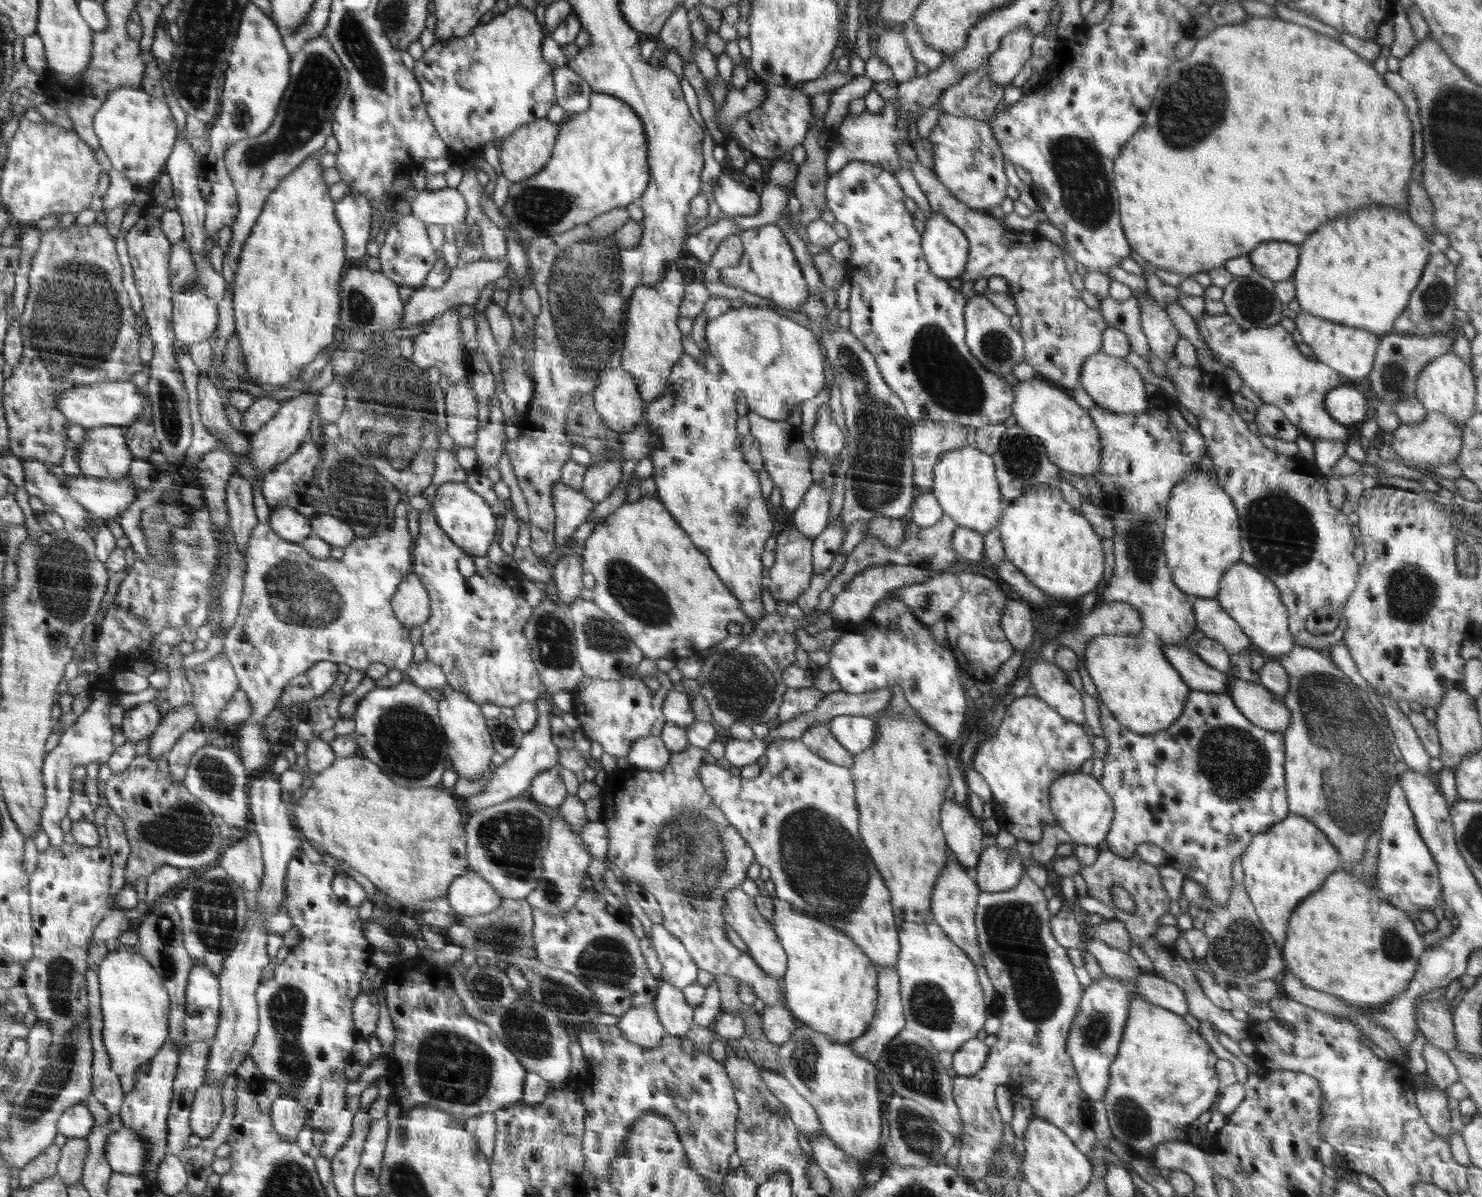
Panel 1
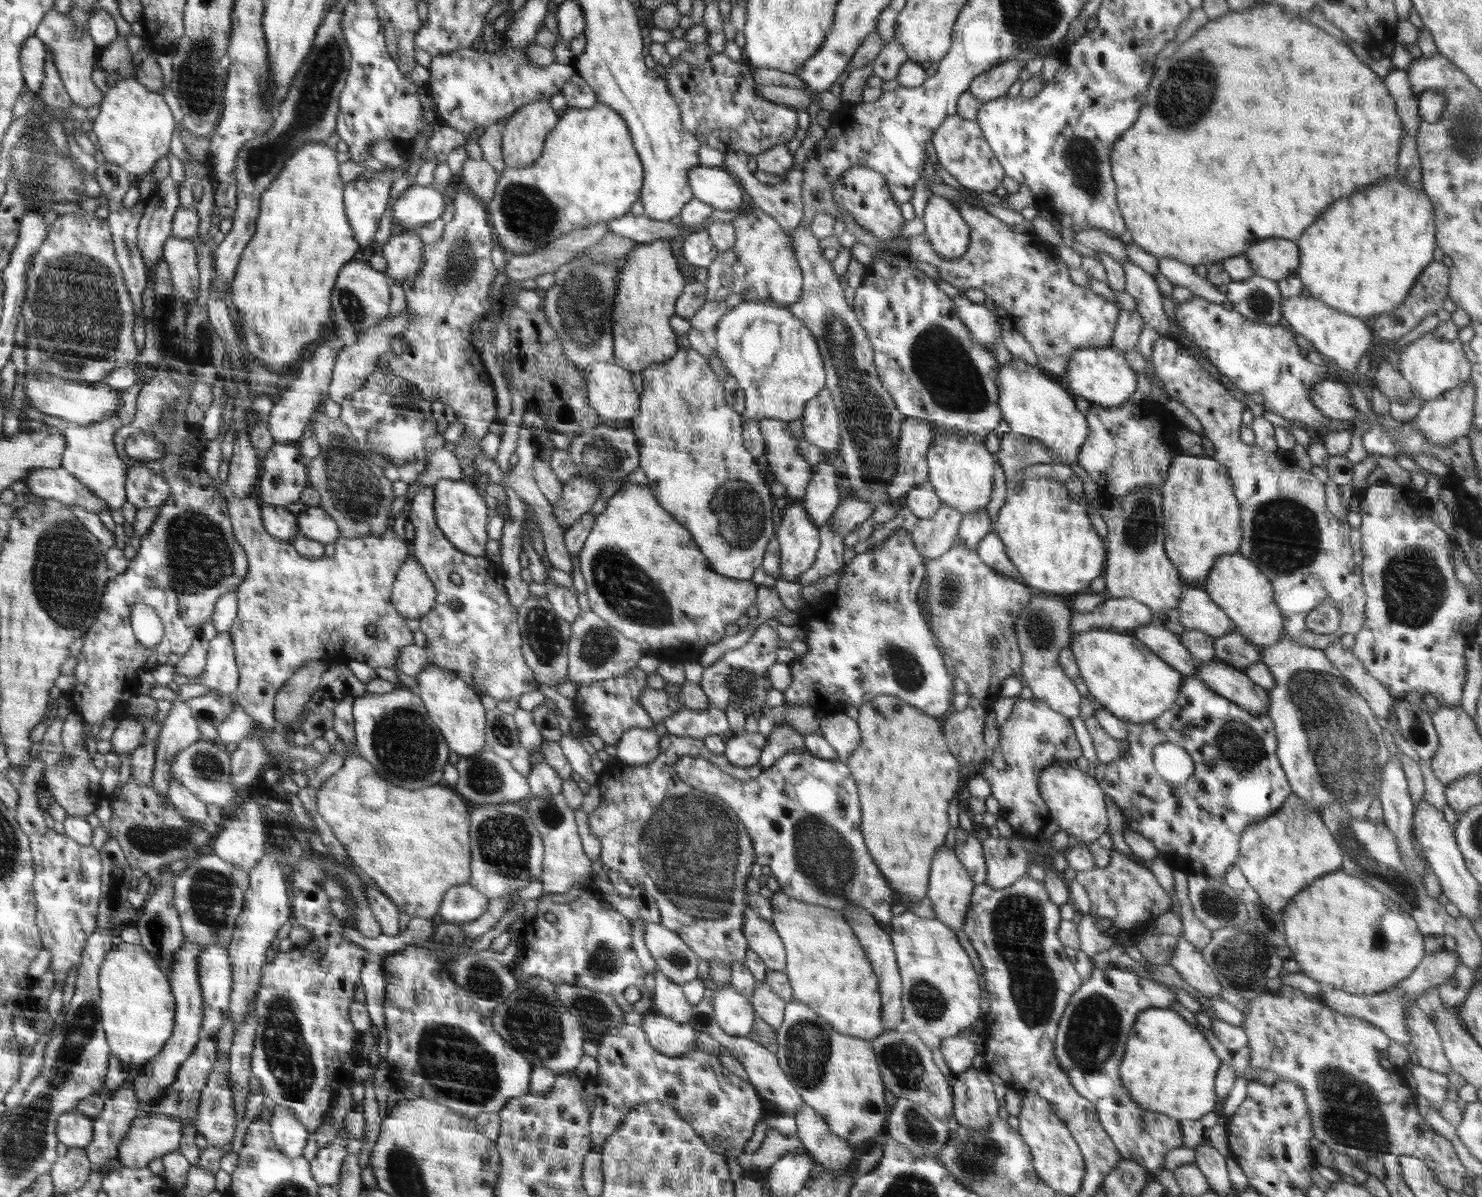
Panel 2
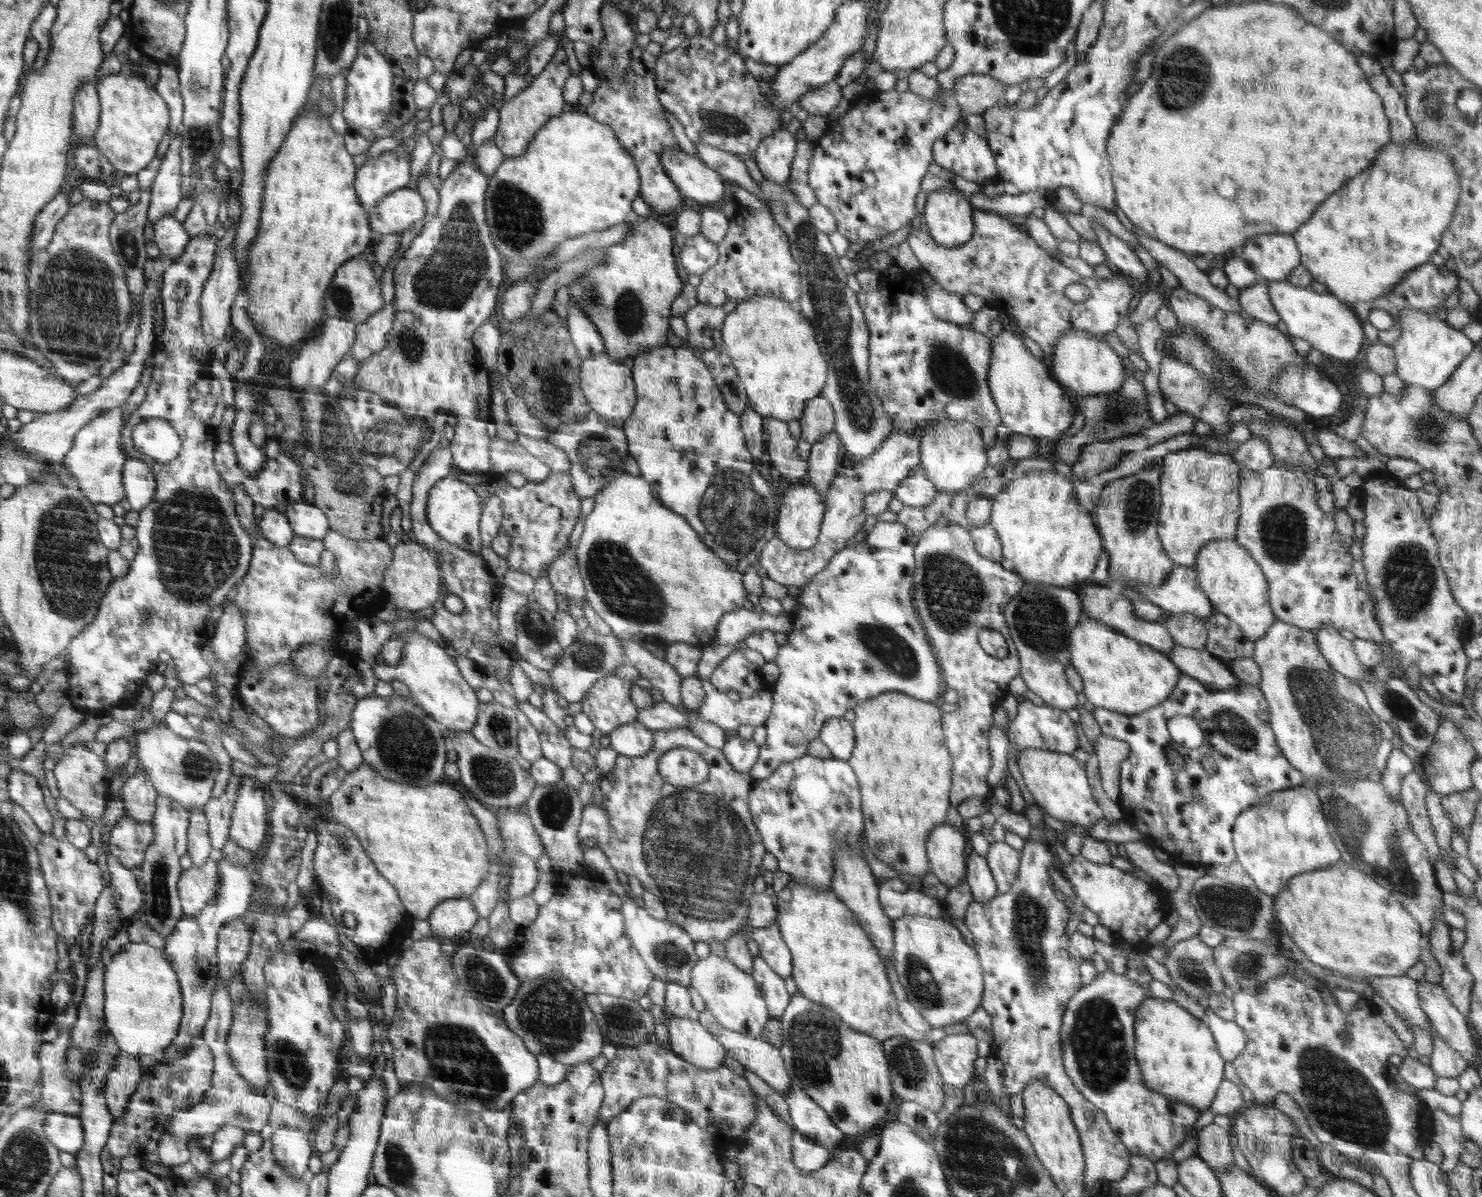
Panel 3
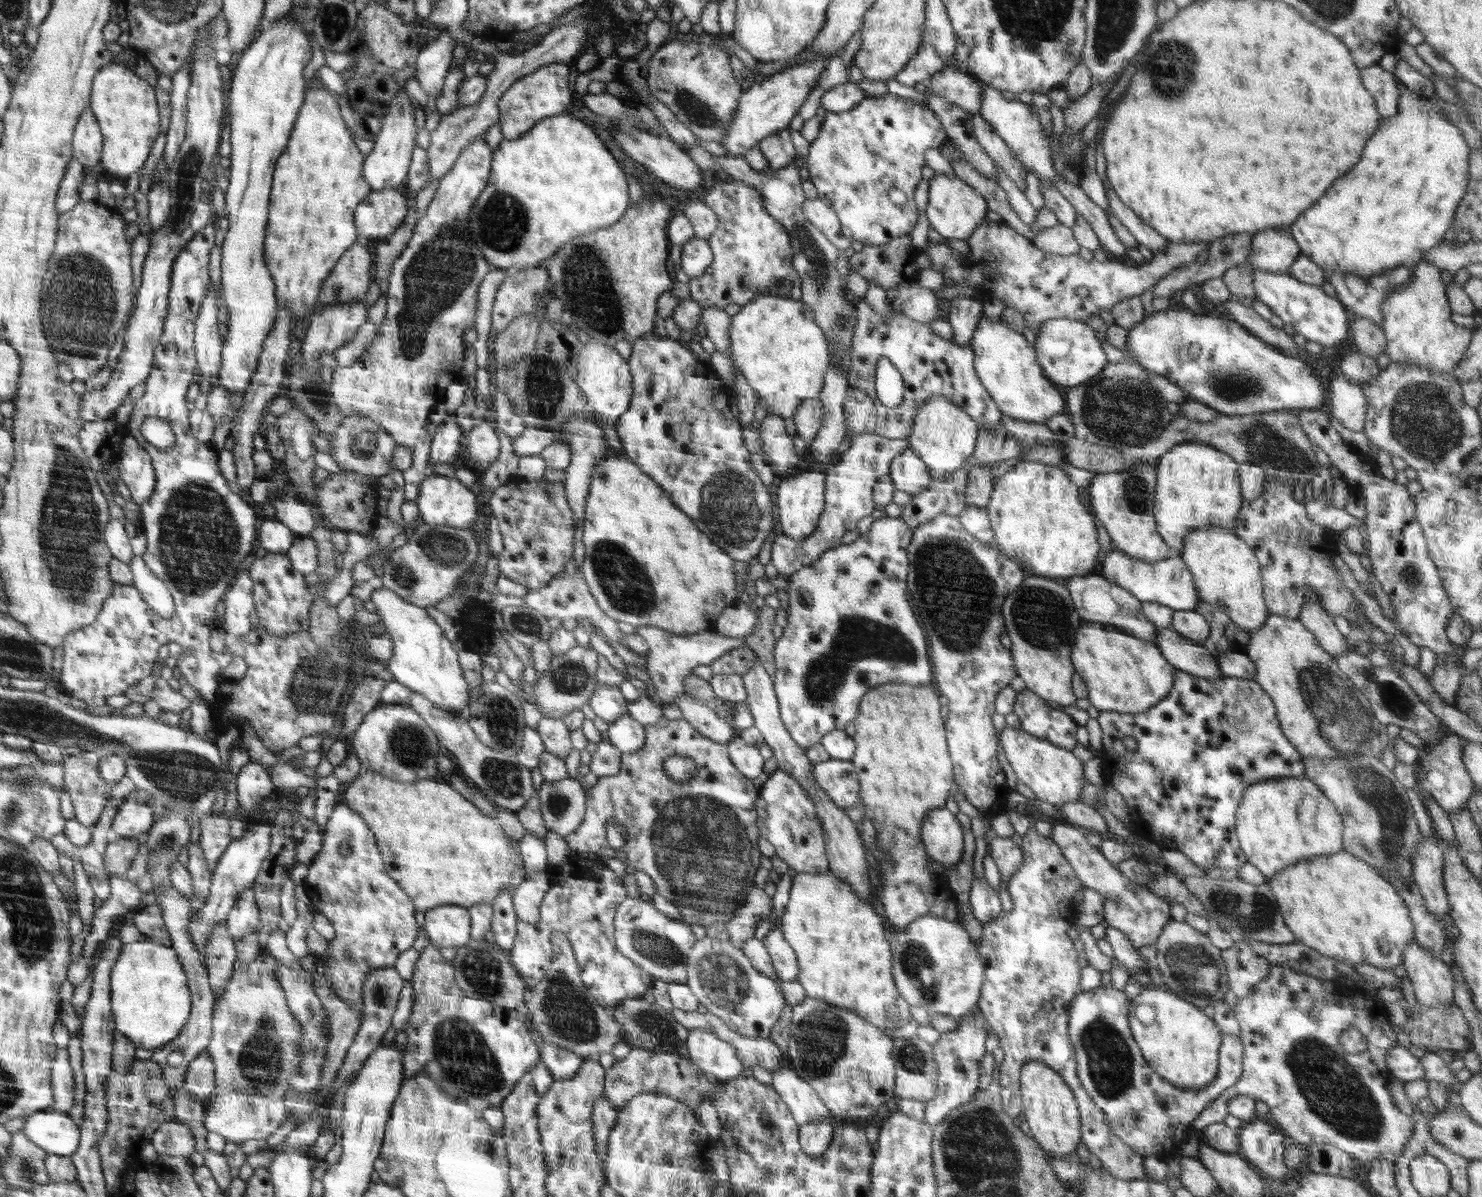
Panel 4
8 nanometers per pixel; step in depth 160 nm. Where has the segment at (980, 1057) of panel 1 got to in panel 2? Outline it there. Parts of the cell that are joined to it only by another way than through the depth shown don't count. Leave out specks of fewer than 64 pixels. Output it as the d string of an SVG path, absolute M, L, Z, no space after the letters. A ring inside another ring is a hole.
M962 1036L941 1040L940 1051L954 1075L971 1069L973 1067L972 1062L974 1062L977 1054L975 1044Z

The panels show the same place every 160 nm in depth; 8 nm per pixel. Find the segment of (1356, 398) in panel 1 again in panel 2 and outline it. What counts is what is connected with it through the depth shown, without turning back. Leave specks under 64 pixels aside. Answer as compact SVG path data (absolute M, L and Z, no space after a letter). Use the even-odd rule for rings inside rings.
M1323 380L1315 384L1311 390L1313 405L1328 419L1351 420L1357 409L1352 394L1343 383Z

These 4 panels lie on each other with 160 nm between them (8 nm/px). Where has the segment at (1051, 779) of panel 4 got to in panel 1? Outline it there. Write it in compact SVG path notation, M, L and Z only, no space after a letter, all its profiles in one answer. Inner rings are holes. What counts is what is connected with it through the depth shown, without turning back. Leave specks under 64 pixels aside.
M1069 773L1055 780L1049 794L1049 807L1060 825L1077 845L1101 847L1110 830L1114 807L1110 795L1092 775Z

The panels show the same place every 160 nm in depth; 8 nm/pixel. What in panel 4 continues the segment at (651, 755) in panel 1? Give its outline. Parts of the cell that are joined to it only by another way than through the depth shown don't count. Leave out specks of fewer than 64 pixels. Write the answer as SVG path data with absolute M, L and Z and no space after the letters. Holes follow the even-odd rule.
M628 714L609 723L607 731L612 746L623 753L636 752L644 746L645 726Z

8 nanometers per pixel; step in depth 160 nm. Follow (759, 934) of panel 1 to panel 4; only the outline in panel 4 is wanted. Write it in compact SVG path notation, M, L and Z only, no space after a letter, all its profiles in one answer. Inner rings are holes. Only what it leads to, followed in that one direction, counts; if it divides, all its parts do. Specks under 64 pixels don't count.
M778 925L772 927L761 941L770 955L772 967L779 981L797 981L799 971L797 956L786 942Z

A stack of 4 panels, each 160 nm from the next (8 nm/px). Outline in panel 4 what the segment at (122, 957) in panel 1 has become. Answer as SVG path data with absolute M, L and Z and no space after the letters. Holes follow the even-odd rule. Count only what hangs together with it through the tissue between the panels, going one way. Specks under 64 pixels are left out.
M141 938L126 943L111 972L111 1008L115 1030L124 1034L135 1049L156 1051L182 1033L191 1015L190 981L182 960L170 946Z

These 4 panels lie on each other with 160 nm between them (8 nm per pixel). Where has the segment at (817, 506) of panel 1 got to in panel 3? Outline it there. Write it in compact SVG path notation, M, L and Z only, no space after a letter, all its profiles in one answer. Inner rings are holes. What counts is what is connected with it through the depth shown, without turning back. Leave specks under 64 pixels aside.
M834 430L823 437L820 442L812 445L810 456L807 460L807 476L805 482L812 484L818 491L820 499L826 501L828 487L837 475L838 450L840 439Z

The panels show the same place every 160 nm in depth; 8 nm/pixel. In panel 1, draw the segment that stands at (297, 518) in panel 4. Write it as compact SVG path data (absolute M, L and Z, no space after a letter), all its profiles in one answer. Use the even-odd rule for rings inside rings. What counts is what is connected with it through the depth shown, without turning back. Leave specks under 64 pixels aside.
M328 512L325 514L317 513L310 520L310 528L312 535L324 540L331 547L346 548L358 538L352 527Z

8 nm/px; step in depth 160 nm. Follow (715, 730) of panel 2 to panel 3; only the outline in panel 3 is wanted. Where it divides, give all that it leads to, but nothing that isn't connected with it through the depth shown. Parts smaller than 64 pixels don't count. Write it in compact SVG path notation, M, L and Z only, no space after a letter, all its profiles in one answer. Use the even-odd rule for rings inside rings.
M699 677L705 689L705 702L699 709L695 709L697 716L702 720L713 722L721 726L724 730L736 730L742 724L751 724L752 726L761 726L765 724L769 717L773 705L772 692L755 693L753 697L742 698L740 701L732 701L726 693L721 693L710 681ZM666 701L654 703L648 708L639 709L637 721L651 731L671 728L691 728L687 712L680 707L669 705Z

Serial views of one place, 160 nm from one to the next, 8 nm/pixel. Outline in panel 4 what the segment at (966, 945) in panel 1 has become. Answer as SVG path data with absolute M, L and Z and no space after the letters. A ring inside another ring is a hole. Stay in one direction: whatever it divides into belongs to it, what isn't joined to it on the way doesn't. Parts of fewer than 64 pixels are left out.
M945 806L931 810L931 813L924 819L920 839L926 854L931 860L941 862L943 868L949 868L952 864L956 865L968 853L968 849L963 845L962 827L955 815L948 811Z

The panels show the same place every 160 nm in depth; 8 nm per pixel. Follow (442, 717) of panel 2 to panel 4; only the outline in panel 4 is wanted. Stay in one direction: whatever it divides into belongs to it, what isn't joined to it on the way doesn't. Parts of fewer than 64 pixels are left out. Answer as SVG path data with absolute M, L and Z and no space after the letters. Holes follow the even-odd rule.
M387 588L376 589L371 600L377 608L377 614L386 628L394 644L394 653L390 662L385 665L394 681L407 686L414 692L425 696L434 706L452 713L461 710L465 715L470 700L468 698L468 682L458 664L458 654L452 650L448 638L444 638L440 626L426 614L426 609L406 602L395 591Z

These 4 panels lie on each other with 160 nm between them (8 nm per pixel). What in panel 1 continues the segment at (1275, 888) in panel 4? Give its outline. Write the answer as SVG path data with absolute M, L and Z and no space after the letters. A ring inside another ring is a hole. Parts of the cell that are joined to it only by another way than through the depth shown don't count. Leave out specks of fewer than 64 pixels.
M1341 869L1326 877L1323 885L1316 892L1305 897L1305 899L1299 903L1299 905L1292 911L1289 922L1287 937L1281 947L1281 955L1283 956L1283 960L1286 965L1286 972L1292 974L1305 986L1319 990L1319 992L1339 997L1346 1001L1348 1005L1358 1007L1358 1009L1364 1009L1364 1011L1380 1009L1380 1007L1388 1005L1390 1001L1394 1001L1400 993L1404 993L1404 990L1408 989L1408 985L1410 985L1412 977L1415 976L1420 955L1424 952L1424 949L1428 947L1424 942L1423 937L1418 935L1418 930L1416 930L1413 919L1411 919L1405 912L1402 912L1402 910L1394 908L1388 902L1382 900L1369 885L1364 883L1364 880L1360 875L1346 872Z

